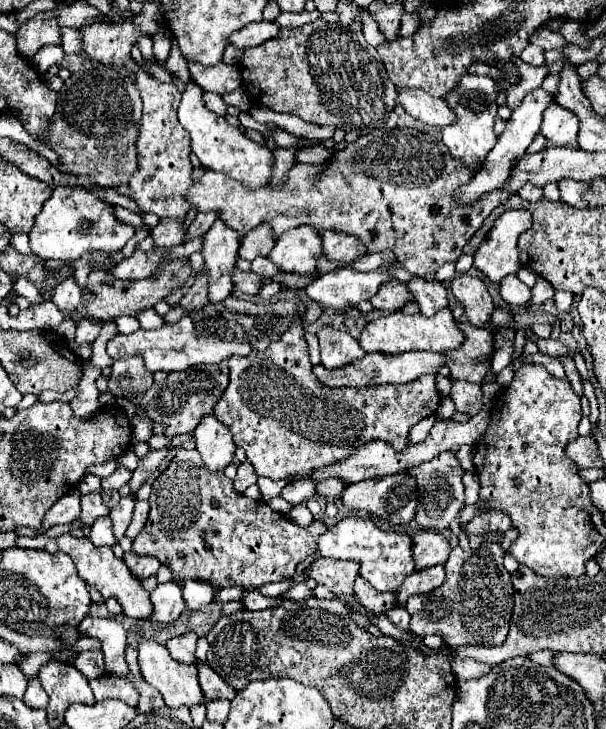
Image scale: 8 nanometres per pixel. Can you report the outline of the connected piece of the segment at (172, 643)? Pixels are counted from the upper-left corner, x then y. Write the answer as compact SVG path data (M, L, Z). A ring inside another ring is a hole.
M188 632L188 634L182 634L182 636L176 636L176 638L170 638L166 642L166 648L170 652L170 656L178 662L184 662L184 664L192 664L196 662L196 640L198 640L198 634L196 632Z

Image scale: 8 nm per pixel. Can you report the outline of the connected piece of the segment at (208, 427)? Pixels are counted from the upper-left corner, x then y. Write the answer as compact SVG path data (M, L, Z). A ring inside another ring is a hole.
M214 414L200 420L194 430L194 438L196 450L200 452L208 470L224 470L232 462L236 444L230 430L218 418L214 418Z

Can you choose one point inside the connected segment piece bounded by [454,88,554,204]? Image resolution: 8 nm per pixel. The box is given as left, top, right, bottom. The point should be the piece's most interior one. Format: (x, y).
(524, 123)

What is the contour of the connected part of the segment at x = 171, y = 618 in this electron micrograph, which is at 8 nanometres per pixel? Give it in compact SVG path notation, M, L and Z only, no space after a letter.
M174 580L158 584L150 592L150 600L154 604L154 614L150 616L150 620L160 626L168 626L176 622L186 608L186 602L182 602L182 590Z

